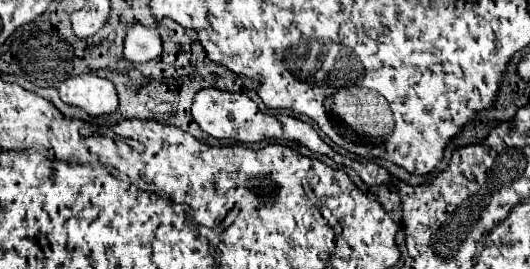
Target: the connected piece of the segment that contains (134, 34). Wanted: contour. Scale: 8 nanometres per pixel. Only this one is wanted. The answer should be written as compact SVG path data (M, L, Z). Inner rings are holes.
M134 24L124 36L124 58L130 62L148 62L162 54L162 42L156 30Z

